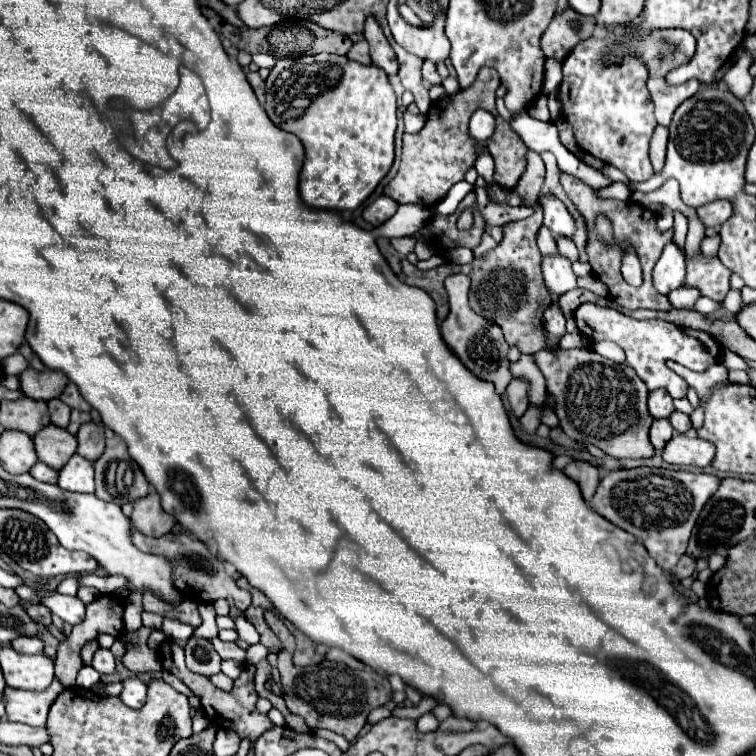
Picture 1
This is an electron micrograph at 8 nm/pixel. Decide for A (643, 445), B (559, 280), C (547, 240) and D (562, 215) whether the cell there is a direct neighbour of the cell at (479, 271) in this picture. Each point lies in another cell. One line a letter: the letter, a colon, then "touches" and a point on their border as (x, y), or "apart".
A: touches (539, 351)
B: touches (544, 281)
C: touches (536, 242)
D: touches (542, 212)

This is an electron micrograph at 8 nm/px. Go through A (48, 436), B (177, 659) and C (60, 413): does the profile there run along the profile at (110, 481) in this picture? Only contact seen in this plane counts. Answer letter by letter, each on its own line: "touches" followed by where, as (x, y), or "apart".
A: apart
B: apart
C: apart

